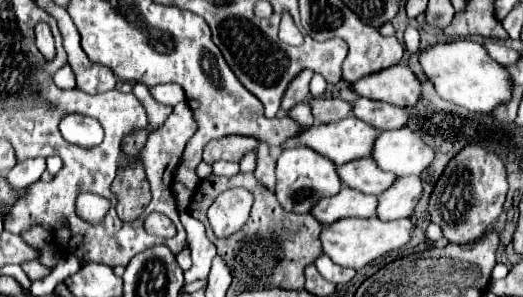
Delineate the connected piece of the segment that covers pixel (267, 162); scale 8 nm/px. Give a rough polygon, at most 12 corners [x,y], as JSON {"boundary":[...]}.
{"boundary":[[268,145],[258,147],[256,179],[274,191],[274,159],[268,155]]}

